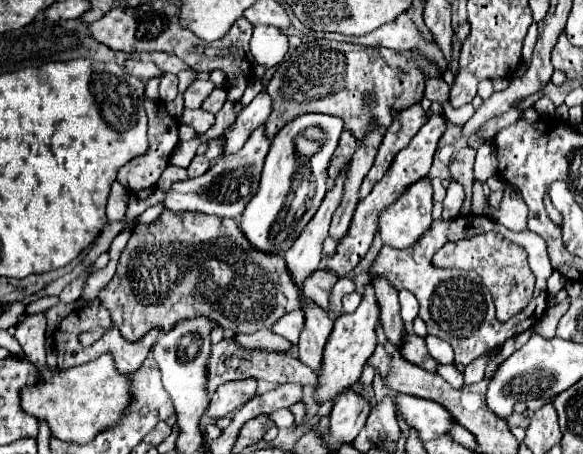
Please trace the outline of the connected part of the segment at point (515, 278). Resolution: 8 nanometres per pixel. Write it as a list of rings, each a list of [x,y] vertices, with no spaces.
[[[484,233],[470,239],[462,239],[456,243],[446,243],[436,255],[434,265],[438,267],[456,267],[464,271],[476,271],[482,277],[482,283],[488,287],[494,305],[496,305],[496,319],[508,321],[516,313],[520,313],[532,299],[534,293],[534,273],[528,265],[526,251],[514,243],[510,243],[506,237],[498,233]]]

